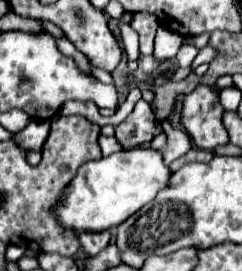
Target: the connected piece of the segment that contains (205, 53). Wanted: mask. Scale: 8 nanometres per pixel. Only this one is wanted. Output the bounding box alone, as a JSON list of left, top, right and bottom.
[192,45,220,69]

